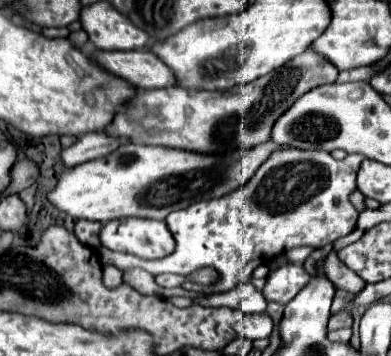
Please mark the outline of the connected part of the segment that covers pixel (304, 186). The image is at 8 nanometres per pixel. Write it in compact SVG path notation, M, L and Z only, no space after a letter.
M280 147L244 187L220 199L196 201L186 209L172 211L166 217L166 225L170 225L176 239L176 251L172 255L146 261L136 255L114 253L106 247L102 247L98 255L102 263L112 263L120 269L138 267L152 275L178 273L188 277L202 267L212 267L218 271L216 283L198 285L194 281L184 281L182 287L208 295L230 291L250 281L258 265L270 263L292 247L312 245L318 249L348 235L358 219L358 211L352 207L348 195L356 187L360 161L360 155L346 155L346 159L336 161L326 151Z

